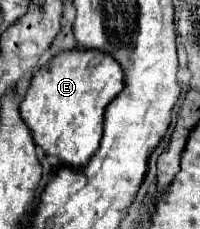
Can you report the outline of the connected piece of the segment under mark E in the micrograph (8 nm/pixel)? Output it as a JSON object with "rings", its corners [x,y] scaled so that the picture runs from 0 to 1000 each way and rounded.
{"rings":[[[355,214],[285,231],[175,336],[105,441],[105,520],[235,677],[285,677],[355,729],[425,721],[485,659],[515,590],[525,467],[625,380],[615,301],[495,214]]]}

